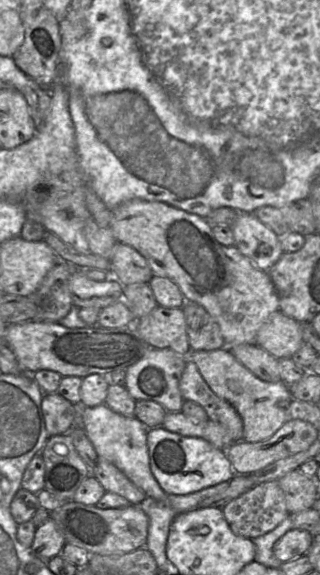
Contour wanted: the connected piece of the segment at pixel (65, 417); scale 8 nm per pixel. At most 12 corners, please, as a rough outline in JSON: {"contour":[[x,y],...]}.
{"contour":[[44,394],[41,408],[50,436],[75,426],[74,405],[60,394]]}

